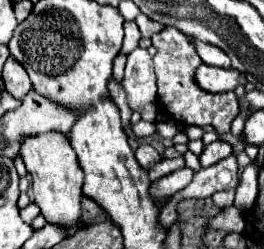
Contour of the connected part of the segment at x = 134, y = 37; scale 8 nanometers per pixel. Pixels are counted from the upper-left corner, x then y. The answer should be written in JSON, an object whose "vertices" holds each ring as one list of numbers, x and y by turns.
{"vertices":[[126,22,126,24,124,24,124,30,126,30,126,36,124,36,122,52,124,52,124,54,130,54,134,48,138,48,138,42,140,42,140,30,138,30,136,22]]}

